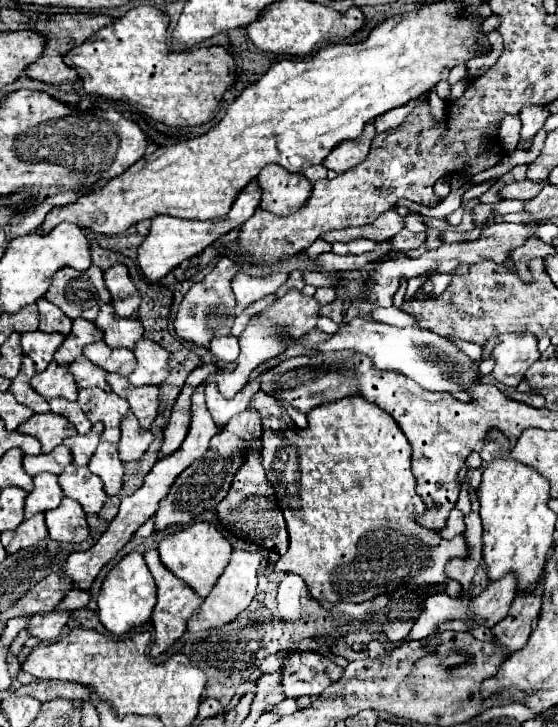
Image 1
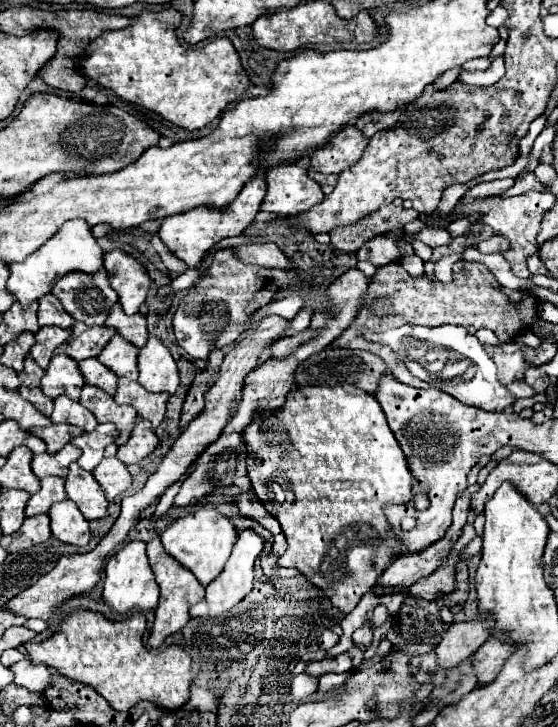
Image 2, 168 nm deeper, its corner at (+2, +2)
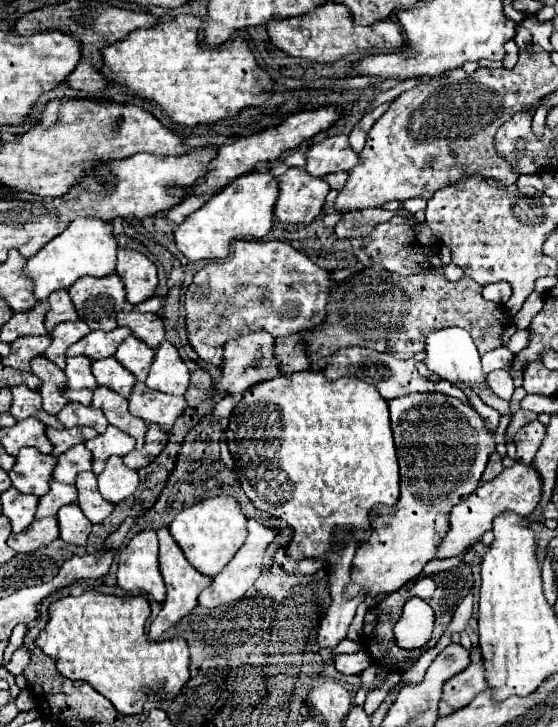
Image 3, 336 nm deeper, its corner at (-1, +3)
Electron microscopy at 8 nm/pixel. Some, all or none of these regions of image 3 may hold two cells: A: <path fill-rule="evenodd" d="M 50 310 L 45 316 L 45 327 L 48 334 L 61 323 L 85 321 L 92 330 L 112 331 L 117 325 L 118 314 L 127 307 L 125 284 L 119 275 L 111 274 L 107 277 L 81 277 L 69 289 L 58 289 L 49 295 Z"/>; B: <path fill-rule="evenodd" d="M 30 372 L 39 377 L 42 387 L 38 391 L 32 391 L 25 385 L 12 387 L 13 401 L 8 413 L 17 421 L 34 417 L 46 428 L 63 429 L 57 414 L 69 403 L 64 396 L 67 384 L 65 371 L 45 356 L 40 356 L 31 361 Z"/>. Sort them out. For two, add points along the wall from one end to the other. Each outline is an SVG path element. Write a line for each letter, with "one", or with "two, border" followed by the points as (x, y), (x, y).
A: two, border (69, 290), (68, 295), (79, 318)
B: two, border (38, 390), (42, 408), (56, 416)

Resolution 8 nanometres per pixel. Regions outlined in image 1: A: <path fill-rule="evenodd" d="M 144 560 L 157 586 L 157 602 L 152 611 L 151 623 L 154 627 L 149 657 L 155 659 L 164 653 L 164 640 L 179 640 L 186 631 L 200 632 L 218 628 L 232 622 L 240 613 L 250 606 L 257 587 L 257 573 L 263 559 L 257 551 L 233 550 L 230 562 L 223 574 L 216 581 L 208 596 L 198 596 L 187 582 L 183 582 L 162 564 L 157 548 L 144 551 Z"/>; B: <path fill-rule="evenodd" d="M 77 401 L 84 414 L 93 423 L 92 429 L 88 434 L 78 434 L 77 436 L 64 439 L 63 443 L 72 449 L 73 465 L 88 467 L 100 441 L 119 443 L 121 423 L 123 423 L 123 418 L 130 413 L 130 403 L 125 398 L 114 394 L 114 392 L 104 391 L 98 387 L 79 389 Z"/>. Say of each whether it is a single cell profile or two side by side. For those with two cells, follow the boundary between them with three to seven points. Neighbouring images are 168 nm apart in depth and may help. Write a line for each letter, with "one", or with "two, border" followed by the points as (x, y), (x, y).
A: two, border (203, 599), (187, 619), (187, 630)
B: two, border (93, 423), (99, 421), (103, 425), (99, 437), (100, 440)

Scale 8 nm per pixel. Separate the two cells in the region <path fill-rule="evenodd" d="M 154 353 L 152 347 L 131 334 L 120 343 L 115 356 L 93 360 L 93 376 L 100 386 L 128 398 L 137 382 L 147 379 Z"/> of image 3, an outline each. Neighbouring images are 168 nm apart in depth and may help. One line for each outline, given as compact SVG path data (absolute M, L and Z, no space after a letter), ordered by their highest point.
M131 334L120 343L115 359L135 376L137 382L145 382L154 361L154 353L152 347Z
M115 356L93 360L92 372L100 386L108 387L123 397L130 397L137 379Z

